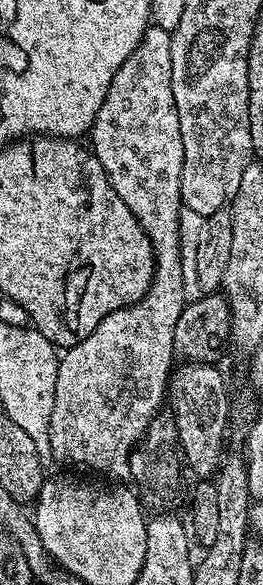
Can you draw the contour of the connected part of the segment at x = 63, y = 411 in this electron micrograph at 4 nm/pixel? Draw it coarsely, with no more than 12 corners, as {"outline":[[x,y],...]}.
{"outline":[[147,26],[92,131],[154,249],[139,302],[59,357],[57,461],[126,480],[184,298],[171,31]]}

